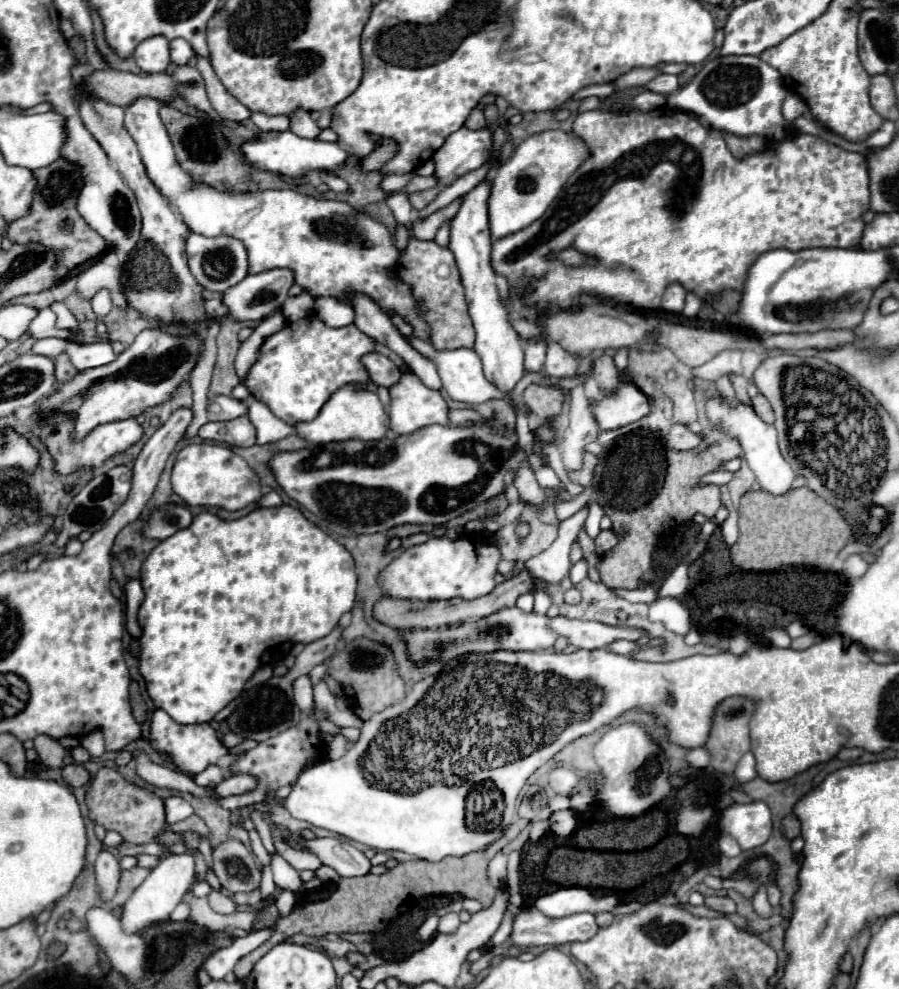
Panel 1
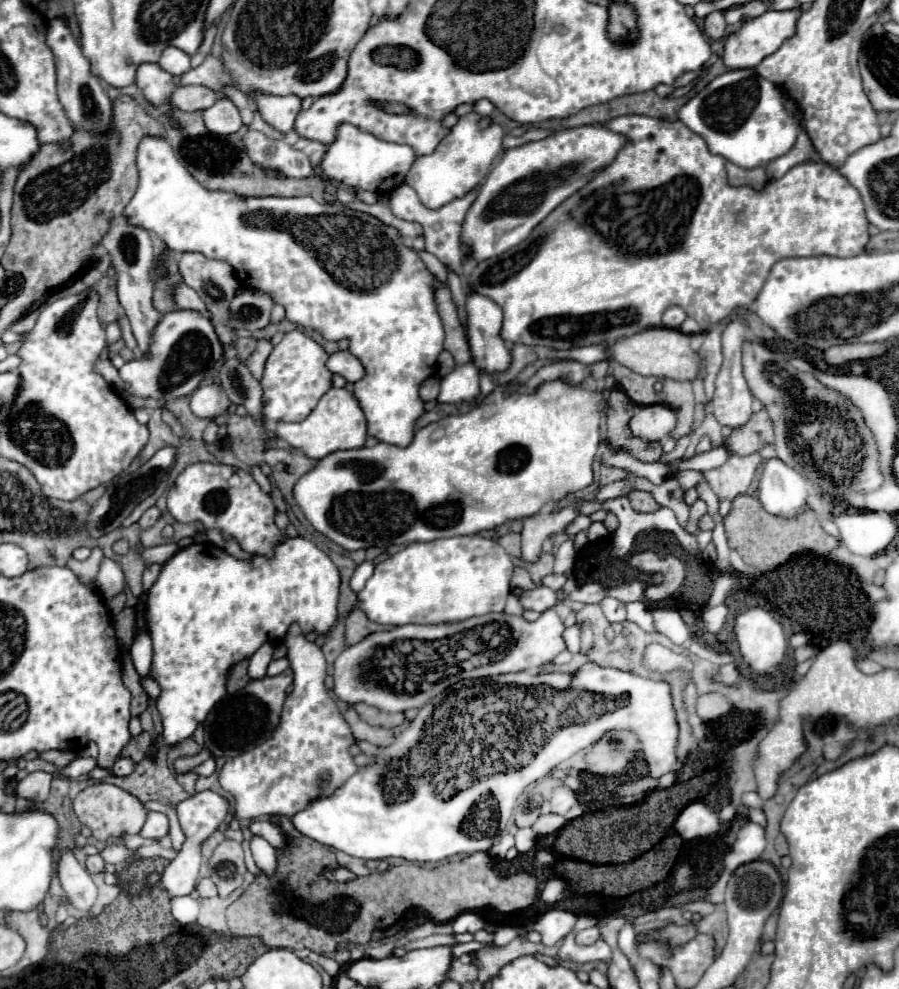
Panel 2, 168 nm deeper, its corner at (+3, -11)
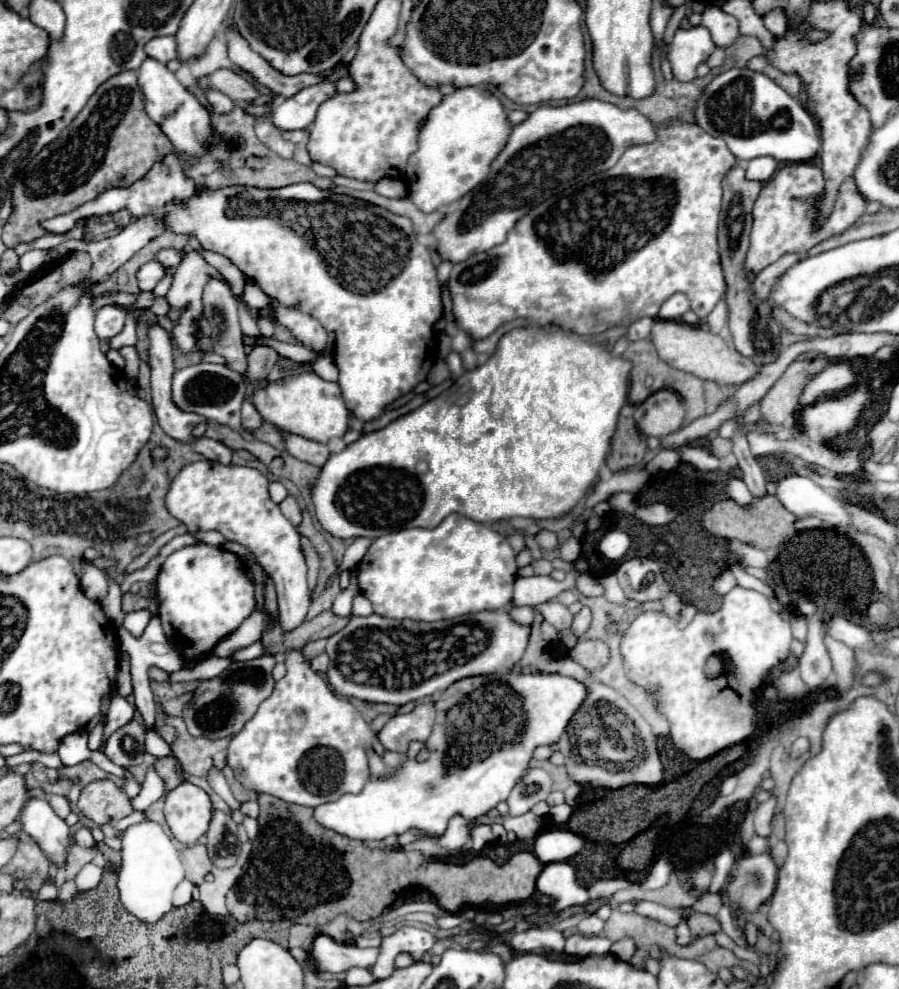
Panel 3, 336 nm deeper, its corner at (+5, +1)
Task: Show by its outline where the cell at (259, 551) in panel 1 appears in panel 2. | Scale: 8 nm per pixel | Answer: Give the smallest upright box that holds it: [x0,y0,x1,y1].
[146,537,340,747]

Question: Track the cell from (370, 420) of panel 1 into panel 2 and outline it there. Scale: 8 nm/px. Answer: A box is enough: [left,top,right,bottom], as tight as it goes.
[274,387,368,459]

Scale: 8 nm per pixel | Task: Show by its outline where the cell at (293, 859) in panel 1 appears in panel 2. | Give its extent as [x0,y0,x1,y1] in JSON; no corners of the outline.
[248,821,286,849]

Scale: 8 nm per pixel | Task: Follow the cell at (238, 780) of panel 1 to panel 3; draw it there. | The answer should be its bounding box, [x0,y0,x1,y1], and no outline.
[164,781,212,845]

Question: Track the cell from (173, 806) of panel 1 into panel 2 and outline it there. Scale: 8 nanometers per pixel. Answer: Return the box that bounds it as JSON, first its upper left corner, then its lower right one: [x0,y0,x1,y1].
[140,813,168,839]

